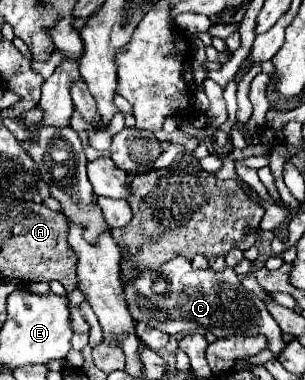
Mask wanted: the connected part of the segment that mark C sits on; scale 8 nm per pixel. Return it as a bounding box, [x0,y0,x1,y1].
[126,256,286,356]

